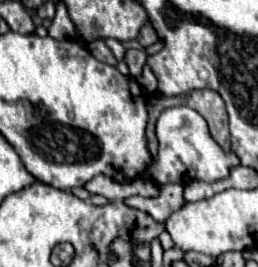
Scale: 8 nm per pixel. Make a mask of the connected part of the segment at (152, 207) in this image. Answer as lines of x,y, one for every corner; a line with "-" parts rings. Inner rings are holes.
179,183
161,185
157,197
151,197
151,199
129,197
125,203
129,207
135,207
135,209
149,213
157,223
165,223
173,211
179,211
185,205
183,185
179,185

